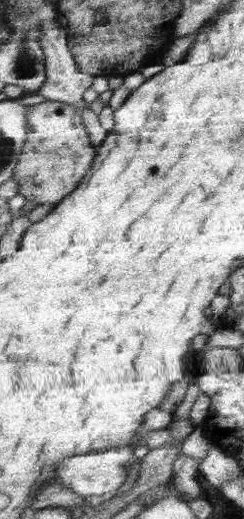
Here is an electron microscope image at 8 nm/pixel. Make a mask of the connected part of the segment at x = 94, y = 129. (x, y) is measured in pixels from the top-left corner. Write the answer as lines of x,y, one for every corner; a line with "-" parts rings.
58,19
43,20
40,25
40,44
45,51
45,64
47,64
47,81
43,83
43,87
38,92
48,101
61,102
74,105
81,113
85,127
87,127
89,137
97,147
101,147
102,143
108,138
109,133
101,126
100,115
97,115
89,106
83,101
83,93
91,87
95,76
83,74
71,54
68,46
67,30
61,25

